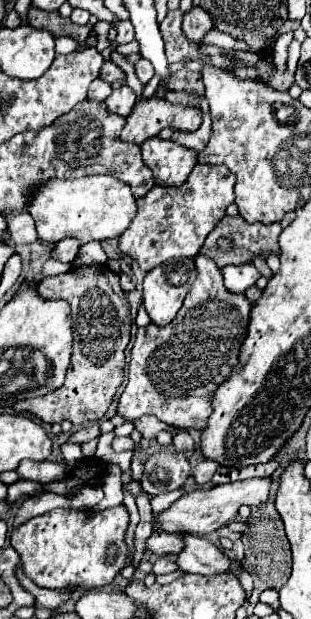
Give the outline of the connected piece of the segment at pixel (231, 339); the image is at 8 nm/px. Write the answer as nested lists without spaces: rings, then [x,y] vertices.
[[[196,256],[194,264],[198,270],[198,276],[174,322],[170,322],[164,328],[150,324],[146,328],[140,328],[136,334],[136,340],[130,352],[128,384],[118,400],[118,414],[130,422],[144,414],[152,414],[160,422],[166,422],[170,426],[194,428],[194,430],[206,428],[208,416],[212,414],[210,398],[214,390],[218,388],[218,384],[222,384],[230,376],[230,372],[234,370],[238,362],[238,350],[242,346],[242,340],[246,338],[252,304],[248,302],[244,294],[230,294],[224,288],[222,272],[212,258]]]

